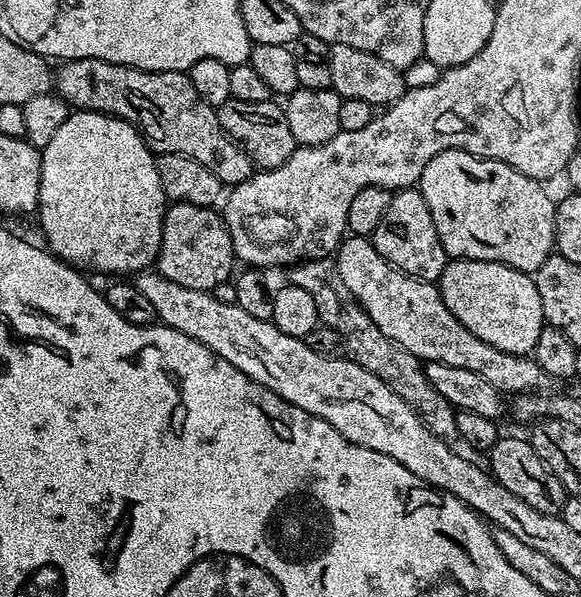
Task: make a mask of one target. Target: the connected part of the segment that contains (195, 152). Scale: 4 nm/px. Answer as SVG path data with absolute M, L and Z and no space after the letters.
M98 58L65 60L55 69L54 91L73 109L101 112L130 122L139 130L153 153L182 154L186 158L202 162L202 166L206 166L206 170L210 170L210 174L214 174L214 178L218 178L221 185L241 184L253 174L252 159L224 133L216 117L216 109L198 98L198 90L194 90L194 82L190 82L187 72L147 72Z

